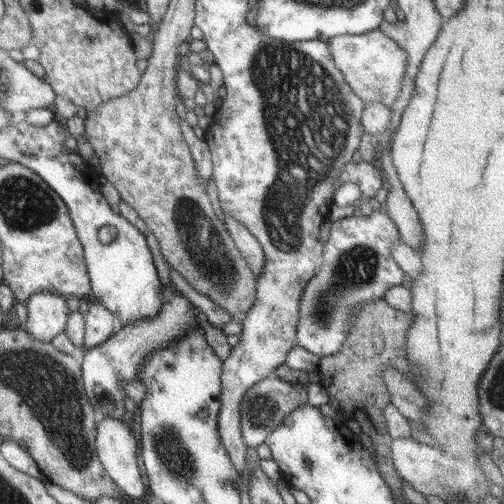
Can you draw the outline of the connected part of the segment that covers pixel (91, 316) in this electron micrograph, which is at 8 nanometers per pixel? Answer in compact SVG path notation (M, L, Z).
M89 300L89 308L87 312L83 312L83 320L85 320L85 336L83 336L85 350L103 344L117 330L115 316L95 300Z

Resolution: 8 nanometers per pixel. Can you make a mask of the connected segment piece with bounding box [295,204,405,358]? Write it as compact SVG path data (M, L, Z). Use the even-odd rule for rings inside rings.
M381 204L369 216L353 214L331 224L331 236L323 242L323 260L315 276L307 282L299 302L297 346L317 358L335 354L345 342L349 318L365 302L383 300L391 286L401 286L405 278L401 266L393 260L391 250L401 240L395 222Z

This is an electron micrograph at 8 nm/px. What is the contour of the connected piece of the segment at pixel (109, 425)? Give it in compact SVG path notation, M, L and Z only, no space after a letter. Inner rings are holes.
M103 418L97 422L97 432L95 432L95 452L97 458L103 464L105 474L111 478L111 482L117 486L119 492L131 496L133 498L141 498L145 494L145 484L141 480L139 468L137 468L137 440L131 434L131 430L127 428L127 424L123 420L115 420L115 418Z

